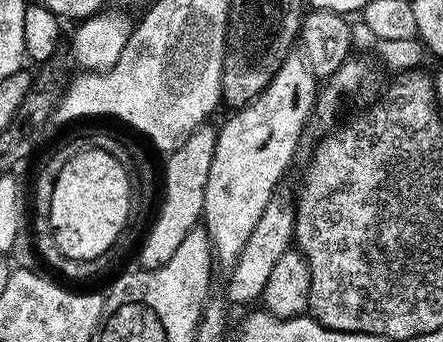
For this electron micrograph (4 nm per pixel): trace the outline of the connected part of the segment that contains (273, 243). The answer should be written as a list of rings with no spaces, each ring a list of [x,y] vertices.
[[[277,194],[262,210],[262,218],[258,218],[258,226],[250,234],[246,246],[242,248],[242,254],[235,264],[231,265],[228,276],[228,300],[232,304],[252,304],[263,297],[266,290],[266,282],[274,271],[274,266],[282,254],[286,254],[294,244],[296,230],[296,206],[293,197]]]

